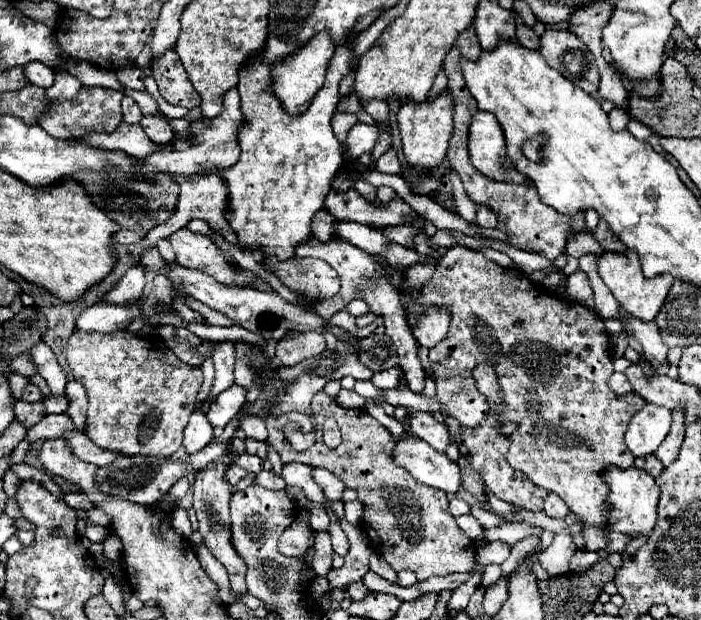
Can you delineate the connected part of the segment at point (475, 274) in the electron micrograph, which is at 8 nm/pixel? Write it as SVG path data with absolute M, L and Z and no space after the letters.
M454 246L438 258L434 278L426 282L420 290L406 288L406 274L398 268L392 268L386 258L380 258L384 268L384 278L400 292L404 300L404 316L408 326L414 326L426 308L446 308L450 312L448 336L428 350L430 368L436 380L436 398L444 408L444 418L452 416L464 428L478 426L490 412L484 396L476 392L472 370L476 364L484 362L496 370L500 386L506 394L506 410L500 420L514 420L518 428L512 432L512 446L508 450L508 464L524 472L536 486L556 492L584 524L586 550L606 548L604 526L606 526L606 486L600 478L600 472L606 466L630 468L634 456L624 442L628 422L646 406L646 400L640 394L616 394L608 388L608 372L612 370L612 346L606 326L598 314L592 310L574 304L570 300L558 298L548 288L526 278L520 270L502 268L496 262L488 260L482 252Z

